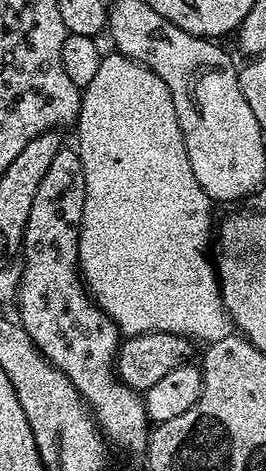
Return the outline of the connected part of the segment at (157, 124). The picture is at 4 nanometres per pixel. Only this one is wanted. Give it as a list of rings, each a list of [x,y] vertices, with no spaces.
[[[118,52],[108,53],[101,60],[101,68],[97,68],[93,80],[82,87],[79,99],[79,117],[73,130],[79,133],[77,149],[81,168],[85,172],[85,204],[81,212],[79,225],[79,273],[95,303],[115,322],[120,335],[148,334],[149,332],[169,332],[181,334],[185,338],[210,344],[228,337],[232,333],[233,323],[223,306],[223,297],[219,295],[219,280],[213,258],[207,255],[207,245],[213,242],[213,222],[211,226],[211,197],[197,184],[197,176],[193,176],[193,168],[189,165],[189,152],[185,152],[185,140],[181,136],[181,124],[177,124],[177,108],[173,108],[173,96],[169,88],[165,88],[165,80],[157,76],[147,66],[134,62],[132,58]]]

